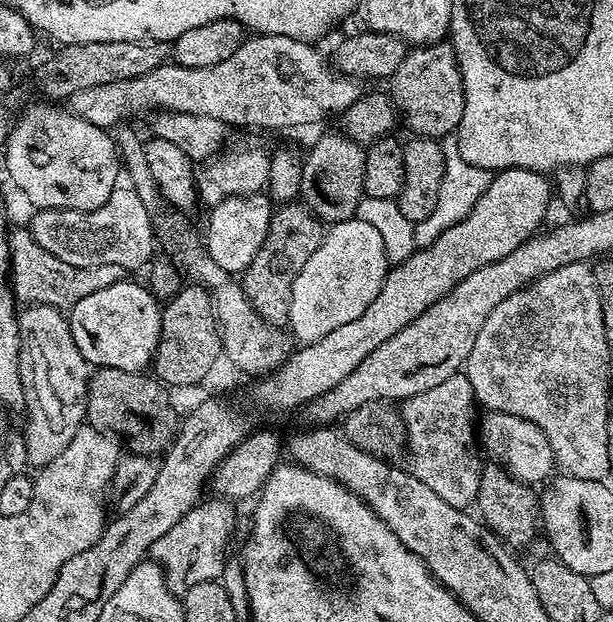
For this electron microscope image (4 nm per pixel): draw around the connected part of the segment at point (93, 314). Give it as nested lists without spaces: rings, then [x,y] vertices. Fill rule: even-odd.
[[[132,281],[107,285],[107,289],[99,289],[99,293],[90,293],[89,296],[83,297],[83,301],[76,303],[68,312],[71,337],[74,338],[79,353],[94,368],[110,367],[144,372],[152,364],[161,340],[161,308],[162,304],[148,286],[140,287]]]

